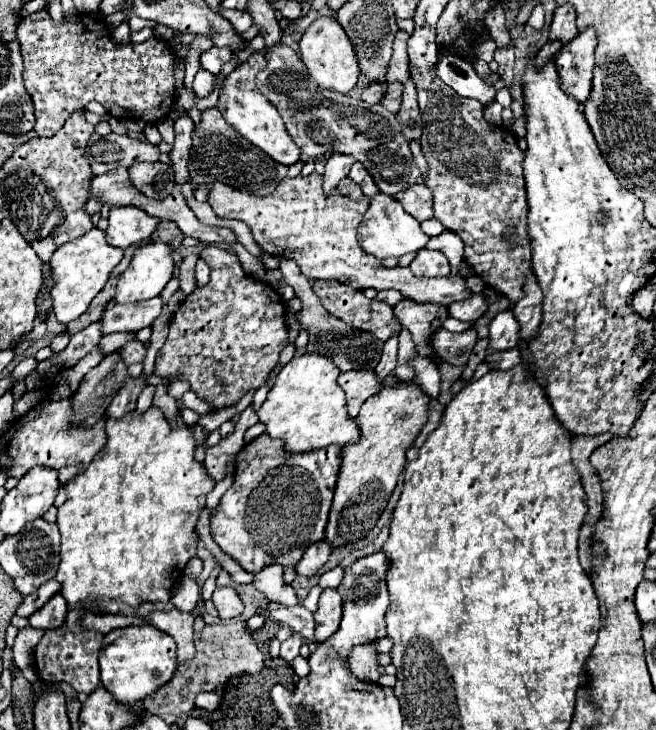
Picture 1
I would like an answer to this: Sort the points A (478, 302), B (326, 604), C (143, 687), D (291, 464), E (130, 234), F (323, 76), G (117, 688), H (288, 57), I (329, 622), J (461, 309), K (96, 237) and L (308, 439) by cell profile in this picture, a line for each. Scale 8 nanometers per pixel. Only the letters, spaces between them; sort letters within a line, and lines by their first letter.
A J
B I
C G
D
E
F
H
K
L

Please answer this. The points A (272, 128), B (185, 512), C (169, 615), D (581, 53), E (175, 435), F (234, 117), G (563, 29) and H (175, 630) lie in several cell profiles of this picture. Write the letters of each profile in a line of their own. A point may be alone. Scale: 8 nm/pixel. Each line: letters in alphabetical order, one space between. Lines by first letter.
A F
B E
C H
D
G

